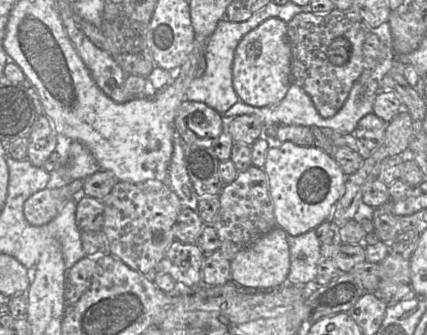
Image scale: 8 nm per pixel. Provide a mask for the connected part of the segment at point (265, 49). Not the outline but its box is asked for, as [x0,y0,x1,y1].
[232,17,292,106]

